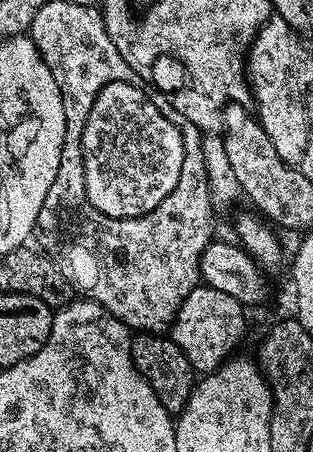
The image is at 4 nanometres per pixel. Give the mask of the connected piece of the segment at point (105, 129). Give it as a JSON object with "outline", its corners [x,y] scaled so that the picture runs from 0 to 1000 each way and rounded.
{"outline":[[[351,181],[300,219],[297,241],[262,290],[265,381],[275,436],[297,456],[367,485],[431,485],[473,476],[565,414],[588,356],[588,312],[575,279],[553,272],[498,228],[428,181]]]}

